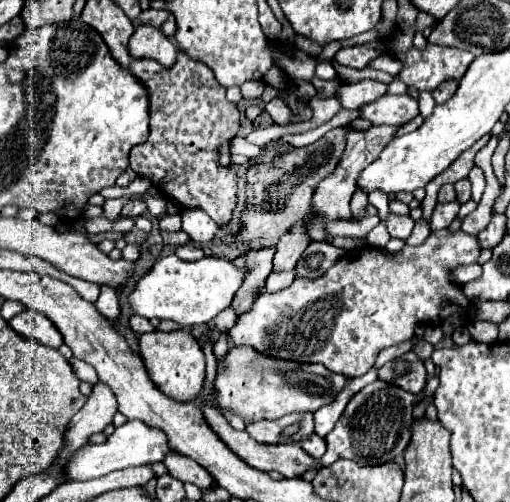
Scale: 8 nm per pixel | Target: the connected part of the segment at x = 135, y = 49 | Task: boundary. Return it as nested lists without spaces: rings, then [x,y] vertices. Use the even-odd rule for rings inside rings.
[[[138,26],[130,38],[132,58],[152,58],[158,64],[172,68],[176,64],[176,46],[162,34],[160,28]]]

